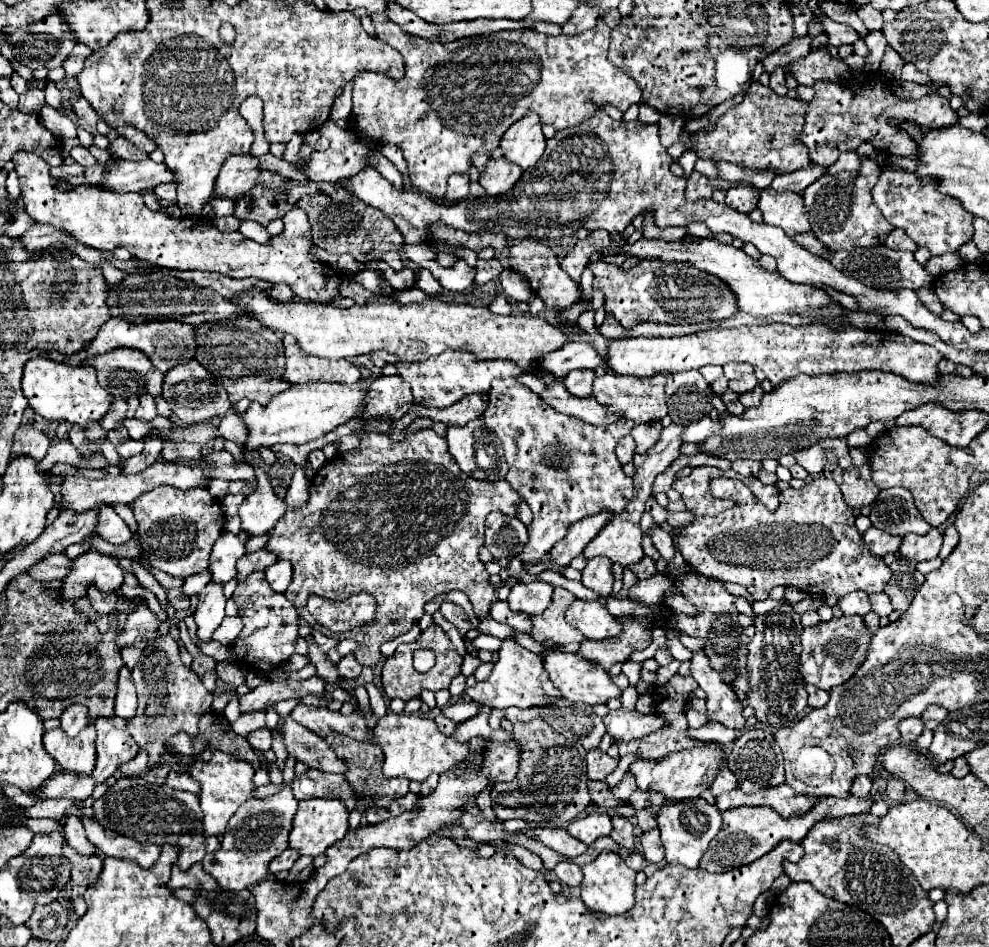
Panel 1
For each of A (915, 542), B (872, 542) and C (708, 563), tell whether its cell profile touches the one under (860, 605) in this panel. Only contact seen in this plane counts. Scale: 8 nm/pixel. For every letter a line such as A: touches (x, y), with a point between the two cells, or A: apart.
A: apart
B: apart
C: touches (853, 591)

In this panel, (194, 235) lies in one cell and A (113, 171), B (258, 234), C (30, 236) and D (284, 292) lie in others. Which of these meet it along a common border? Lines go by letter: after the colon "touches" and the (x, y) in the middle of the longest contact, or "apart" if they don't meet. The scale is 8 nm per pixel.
A: touches (117, 194)
B: touches (252, 239)
C: touches (56, 230)
D: touches (286, 285)

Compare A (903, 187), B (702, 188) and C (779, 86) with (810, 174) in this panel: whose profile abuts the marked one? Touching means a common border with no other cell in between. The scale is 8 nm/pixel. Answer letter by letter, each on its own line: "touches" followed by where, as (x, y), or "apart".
A: apart
B: apart
C: apart

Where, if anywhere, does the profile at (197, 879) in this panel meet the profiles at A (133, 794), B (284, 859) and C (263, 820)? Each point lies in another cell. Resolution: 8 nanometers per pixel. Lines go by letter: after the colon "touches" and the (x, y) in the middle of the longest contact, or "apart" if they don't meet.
A: touches (189, 867)
B: apart
C: touches (211, 876)

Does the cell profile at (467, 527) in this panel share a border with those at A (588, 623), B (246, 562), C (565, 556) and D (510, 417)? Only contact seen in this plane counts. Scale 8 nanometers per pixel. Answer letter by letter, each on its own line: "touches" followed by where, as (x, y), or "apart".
A: apart
B: touches (271, 551)
C: apart
D: touches (513, 488)

